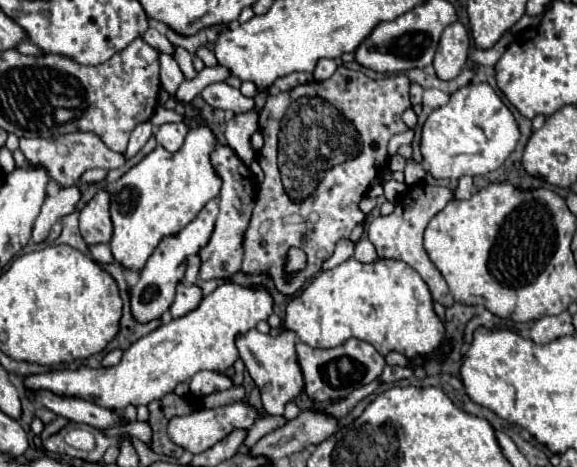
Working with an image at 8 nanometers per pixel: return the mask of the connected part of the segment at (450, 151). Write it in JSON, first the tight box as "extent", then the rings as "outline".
{"extent":[422,82,520,178],"outline":[[[470,82],[468,86],[456,90],[450,96],[450,102],[446,106],[436,108],[422,130],[422,156],[428,164],[428,170],[434,178],[460,178],[464,174],[468,176],[480,176],[486,172],[492,172],[504,164],[504,160],[512,154],[520,138],[520,128],[510,112],[510,108],[502,102],[502,98],[496,94],[496,90],[488,82]]]}

